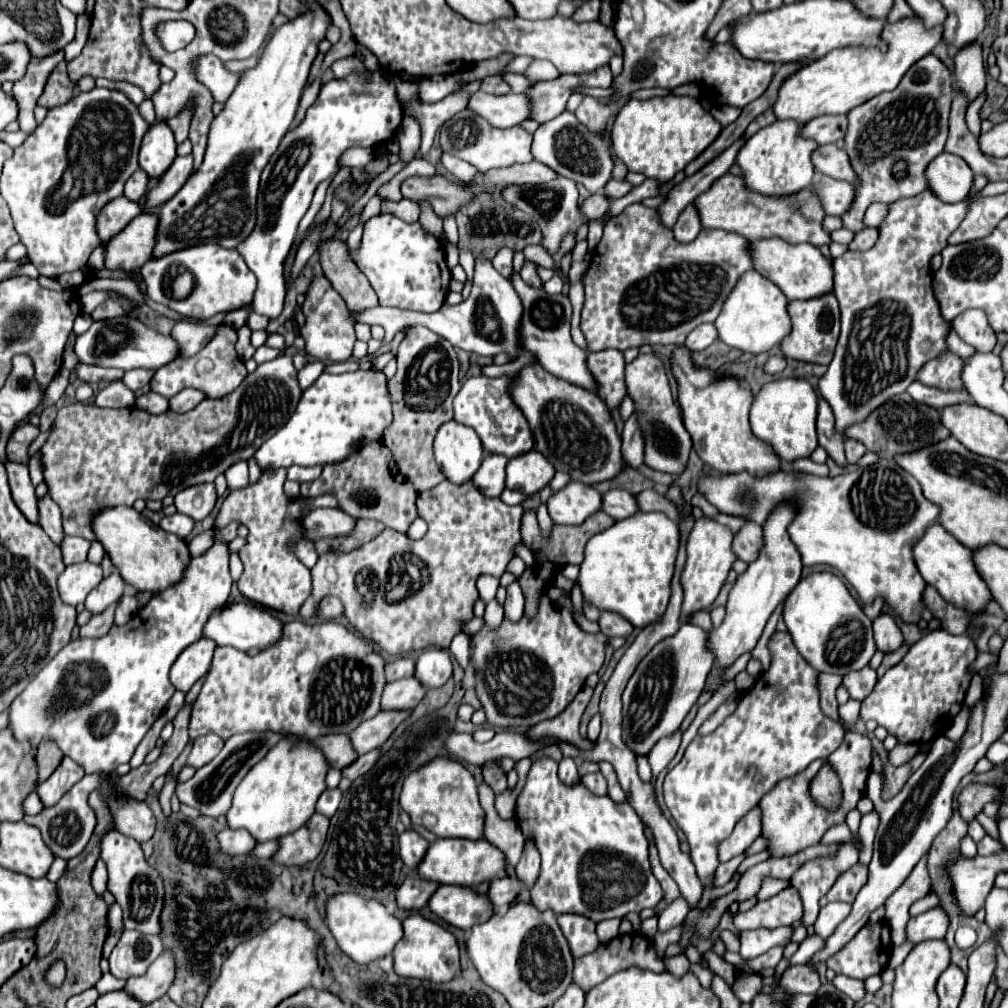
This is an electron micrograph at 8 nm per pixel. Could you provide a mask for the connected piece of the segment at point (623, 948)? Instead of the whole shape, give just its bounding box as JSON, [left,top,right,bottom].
[574,932,666,992]

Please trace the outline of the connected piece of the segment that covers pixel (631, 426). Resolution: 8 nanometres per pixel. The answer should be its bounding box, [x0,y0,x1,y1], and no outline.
[622,416,642,468]

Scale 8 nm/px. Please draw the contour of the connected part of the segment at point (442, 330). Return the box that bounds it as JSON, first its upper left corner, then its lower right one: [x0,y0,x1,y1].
[352,254,522,356]

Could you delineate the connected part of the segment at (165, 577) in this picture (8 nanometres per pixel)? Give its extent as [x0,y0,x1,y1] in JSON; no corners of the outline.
[92,506,190,592]

